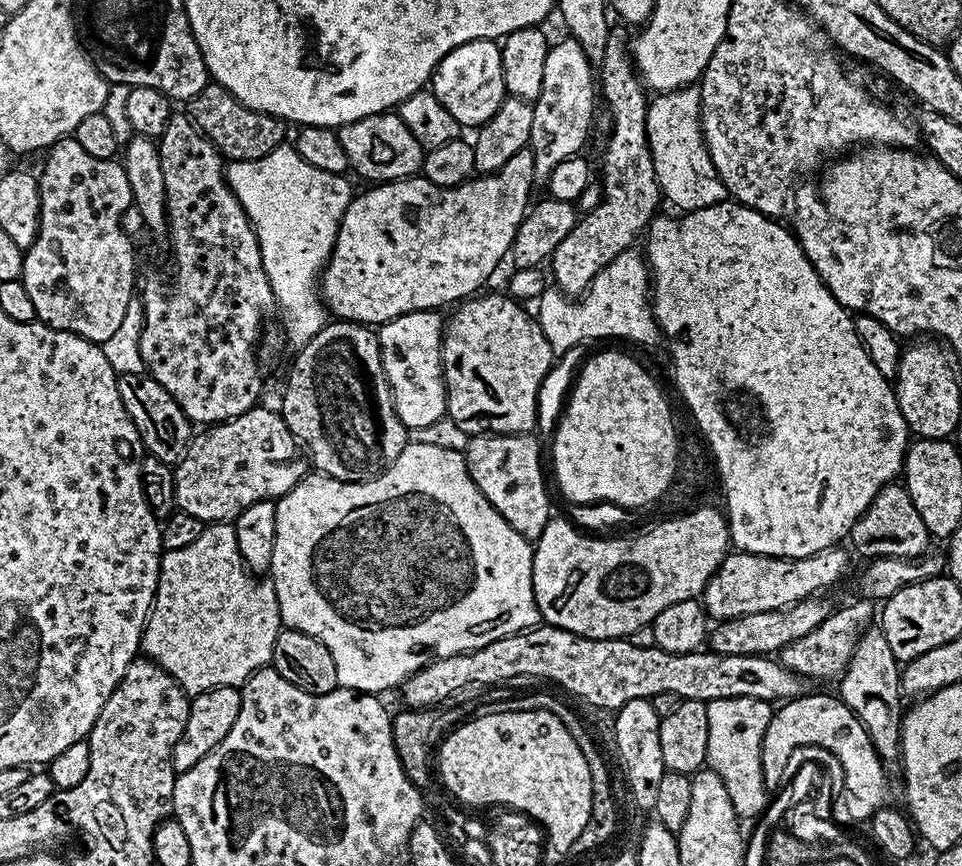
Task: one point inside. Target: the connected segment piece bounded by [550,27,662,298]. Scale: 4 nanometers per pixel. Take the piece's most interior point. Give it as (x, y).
(632, 192)

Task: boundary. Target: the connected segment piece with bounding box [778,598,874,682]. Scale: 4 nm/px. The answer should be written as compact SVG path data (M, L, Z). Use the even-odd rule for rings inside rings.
M867 598L859 599L854 601L849 608L840 609L839 607L834 610L826 622L822 626L818 626L818 630L812 630L810 634L806 634L806 638L800 638L798 642L783 648L778 654L780 665L786 670L790 670L795 676L799 676L804 682L832 679L835 681L843 676L850 658L854 654L857 642L874 620L873 601Z

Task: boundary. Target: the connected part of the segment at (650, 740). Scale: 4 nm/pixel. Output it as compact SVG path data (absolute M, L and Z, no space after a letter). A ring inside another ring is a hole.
M630 699L615 711L614 716L614 742L626 770L626 782L632 798L640 809L652 812L662 774L667 771L659 741L660 718L650 700L646 699Z

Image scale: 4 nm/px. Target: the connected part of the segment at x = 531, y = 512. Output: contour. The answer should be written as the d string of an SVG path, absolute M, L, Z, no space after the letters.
M532 434L473 436L466 449L468 473L478 490L530 542L539 540L553 515L548 505L548 488L544 485L544 468L540 465L540 444L534 437Z

